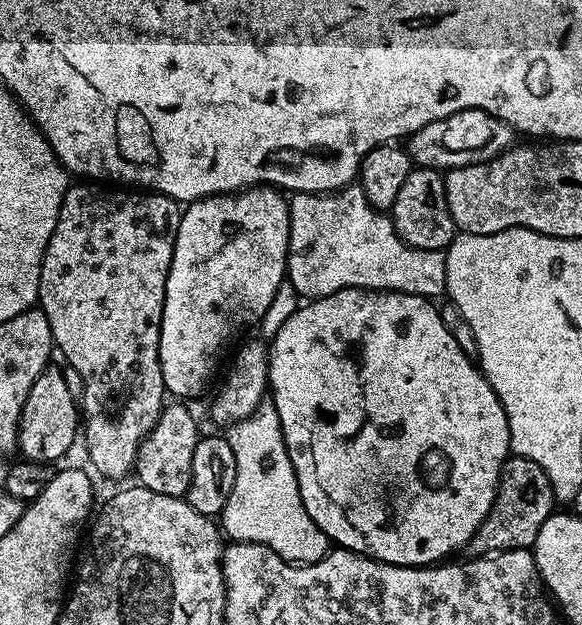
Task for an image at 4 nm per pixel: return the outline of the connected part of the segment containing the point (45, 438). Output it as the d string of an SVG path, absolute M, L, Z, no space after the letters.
M46 367L39 375L39 379L35 379L35 383L31 383L31 391L27 395L27 403L23 403L23 411L21 412L21 423L17 431L16 448L21 449L20 456L27 461L39 461L42 463L54 463L73 445L73 440L79 437L79 405L71 395L66 380L60 368Z

